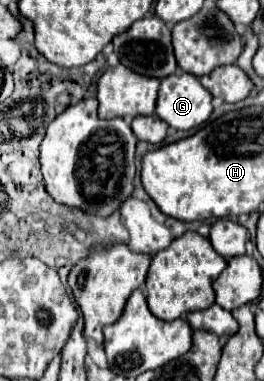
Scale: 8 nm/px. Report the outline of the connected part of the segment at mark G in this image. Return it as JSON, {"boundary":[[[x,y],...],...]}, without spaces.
{"boundary":[[[175,72],[161,80],[155,114],[175,130],[191,130],[211,116],[211,100],[213,96],[201,86],[197,76]]]}

